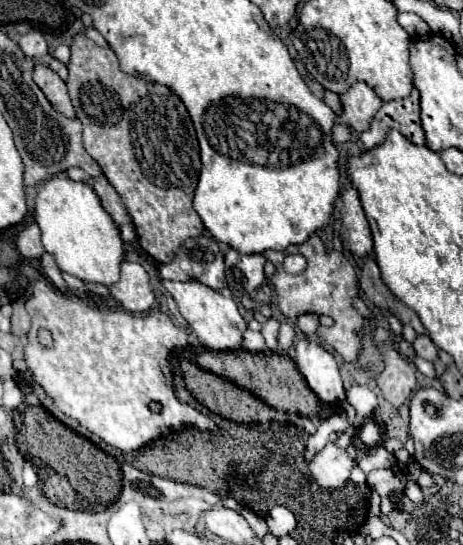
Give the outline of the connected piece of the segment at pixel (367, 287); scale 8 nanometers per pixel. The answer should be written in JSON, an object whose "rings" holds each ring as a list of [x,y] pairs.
{"rings":[[[368,257],[366,263],[364,263],[364,267],[362,267],[360,287],[362,287],[364,295],[366,295],[376,307],[380,307],[380,309],[396,315],[404,325],[412,325],[418,335],[426,335],[426,329],[422,327],[418,315],[416,315],[412,309],[408,309],[402,301],[398,301],[398,299],[386,289],[386,285],[384,285],[382,279],[380,279],[380,269],[378,269],[378,265],[376,265],[376,261],[374,261],[372,257]]]}

